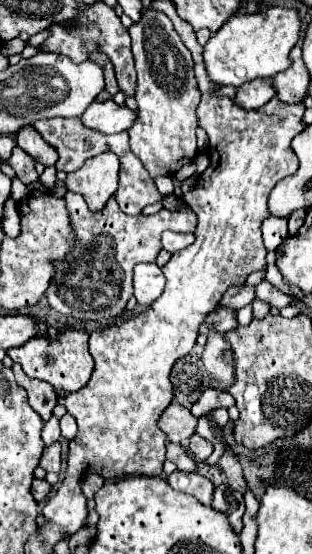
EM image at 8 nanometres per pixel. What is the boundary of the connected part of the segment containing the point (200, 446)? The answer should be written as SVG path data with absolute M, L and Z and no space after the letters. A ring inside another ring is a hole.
M194 432L194 434L190 436L188 450L190 450L190 454L194 454L196 460L208 460L208 456L214 452L214 446L212 446L206 438L202 438L202 436L198 436L198 434Z

